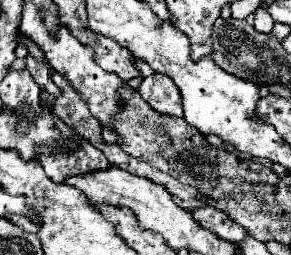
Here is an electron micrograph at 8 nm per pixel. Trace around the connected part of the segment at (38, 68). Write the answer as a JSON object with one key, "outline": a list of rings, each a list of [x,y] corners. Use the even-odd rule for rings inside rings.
{"outline":[[[28,55],[26,57],[26,69],[30,71],[30,75],[34,77],[34,81],[40,85],[40,88],[44,89],[50,80],[47,67],[43,63],[40,63],[40,61],[32,59],[32,55]]]}

